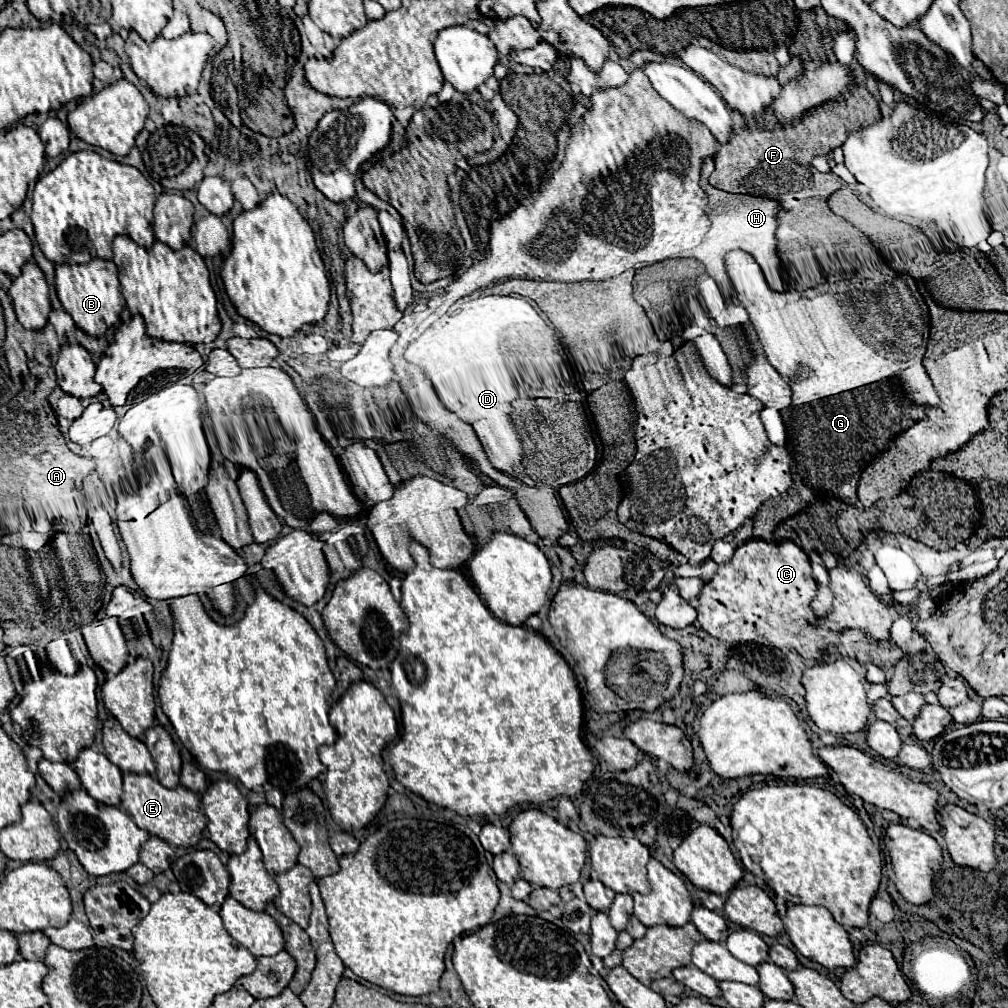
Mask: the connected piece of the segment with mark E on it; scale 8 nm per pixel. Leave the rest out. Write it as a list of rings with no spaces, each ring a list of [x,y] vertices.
[[[123,773],[121,809],[131,815],[137,827],[149,831],[155,837],[161,837],[175,847],[195,847],[203,837],[203,827],[207,825],[203,823],[207,817],[197,793],[185,789],[183,785],[167,789],[151,775]]]

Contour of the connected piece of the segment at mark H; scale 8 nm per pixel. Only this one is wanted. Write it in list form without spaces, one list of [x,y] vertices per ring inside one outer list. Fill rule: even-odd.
[[[712,157],[704,160],[701,169],[701,187],[709,197],[709,207],[707,213],[711,217],[711,229],[705,233],[703,241],[699,243],[699,247],[689,251],[689,257],[699,259],[705,267],[707,273],[717,281],[721,293],[731,299],[733,289],[725,271],[725,255],[733,249],[743,249],[747,253],[751,253],[755,257],[755,261],[761,265],[763,275],[769,283],[771,289],[775,291],[787,291],[787,283],[783,279],[783,271],[781,271],[781,259],[777,255],[777,215],[783,211],[781,203],[775,199],[767,199],[767,197],[755,197],[755,195],[733,195],[733,193],[725,193],[721,189],[715,189],[709,185],[708,177],[715,170],[715,163]],[[727,207],[733,207],[727,211]]]

